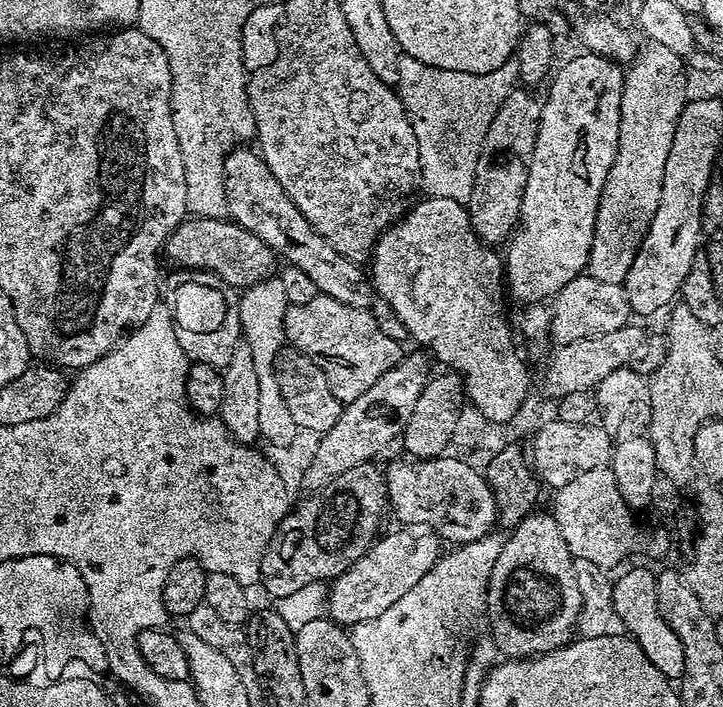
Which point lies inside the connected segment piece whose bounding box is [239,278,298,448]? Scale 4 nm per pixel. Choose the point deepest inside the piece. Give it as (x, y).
(263, 306)

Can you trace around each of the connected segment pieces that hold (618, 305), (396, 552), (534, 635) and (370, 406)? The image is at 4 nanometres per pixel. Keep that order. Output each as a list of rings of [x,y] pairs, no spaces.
[[[587,274],[575,276],[573,280],[566,282],[564,289],[554,297],[550,311],[550,340],[553,340],[553,345],[556,346],[578,342],[582,338],[614,334],[614,330],[626,327],[634,316],[623,284],[598,282],[598,278]]]
[[[406,524],[397,529],[397,532],[385,531],[364,556],[358,558],[358,562],[331,581],[327,589],[326,612],[337,624],[351,626],[378,618],[378,614],[390,610],[390,606],[394,606],[402,594],[407,594],[414,585],[422,582],[422,578],[426,578],[429,570],[440,561],[442,540],[431,528],[421,524]]]
[[[533,510],[516,528],[511,529],[507,533],[504,545],[502,546],[502,554],[498,554],[498,558],[494,562],[494,570],[490,574],[490,582],[488,583],[488,602],[486,605],[486,621],[492,627],[490,639],[495,644],[495,651],[501,657],[511,658],[513,660],[522,660],[534,656],[541,656],[544,652],[550,650],[558,650],[564,644],[571,644],[576,632],[576,623],[580,617],[580,612],[584,608],[584,599],[576,585],[576,565],[570,552],[570,546],[562,538],[562,532],[559,530],[559,522],[551,511],[540,512],[541,510]]]
[[[424,350],[415,351],[409,356],[408,353],[401,355],[400,361],[390,370],[386,370],[386,374],[382,374],[382,378],[378,378],[378,382],[374,382],[374,386],[370,386],[366,394],[361,394],[360,397],[354,398],[354,402],[343,405],[338,422],[334,422],[334,426],[330,426],[330,430],[317,439],[320,441],[317,442],[316,449],[308,460],[308,469],[304,472],[304,484],[309,488],[307,490],[309,493],[315,494],[322,491],[326,486],[330,486],[330,482],[334,482],[334,478],[338,478],[338,474],[346,474],[346,470],[354,470],[354,466],[375,461],[376,455],[387,444],[392,444],[395,440],[397,443],[403,437],[406,422],[410,422],[410,414],[414,414],[414,406],[418,406],[418,398],[422,398],[422,390],[428,385],[430,379],[429,353]]]

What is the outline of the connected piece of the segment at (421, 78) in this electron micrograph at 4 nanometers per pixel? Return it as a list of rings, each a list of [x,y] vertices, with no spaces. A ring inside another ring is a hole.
[[[401,55],[398,62],[398,82],[394,88],[402,102],[404,113],[410,118],[410,126],[414,126],[414,138],[418,138],[420,188],[426,190],[428,196],[454,198],[454,202],[467,205],[470,190],[474,190],[474,174],[478,166],[482,142],[486,138],[486,130],[490,130],[490,122],[494,122],[494,114],[498,114],[502,102],[506,102],[512,89],[517,87],[519,79],[520,71],[515,58],[507,60],[503,66],[490,74],[466,74],[426,66],[414,58]]]

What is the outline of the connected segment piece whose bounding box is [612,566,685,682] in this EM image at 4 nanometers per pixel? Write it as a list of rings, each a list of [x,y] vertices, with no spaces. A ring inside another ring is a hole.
[[[642,566],[626,571],[622,576],[615,577],[612,593],[615,612],[622,618],[625,631],[636,640],[651,664],[669,680],[674,682],[681,679],[685,672],[685,650],[678,634],[671,630],[670,624],[658,610],[655,571]]]

